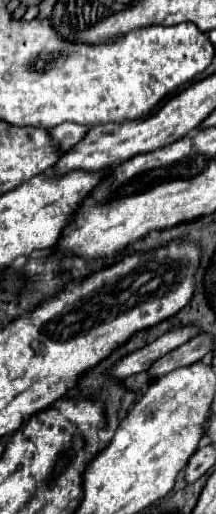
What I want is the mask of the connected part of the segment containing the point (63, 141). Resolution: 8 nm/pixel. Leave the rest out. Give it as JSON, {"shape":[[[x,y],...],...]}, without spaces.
{"shape":[[[66,122],[64,126],[56,126],[56,130],[50,130],[50,136],[64,152],[64,150],[70,150],[72,146],[76,146],[76,142],[80,142],[86,136],[86,132],[88,132],[88,126],[80,126],[76,122]]]}

